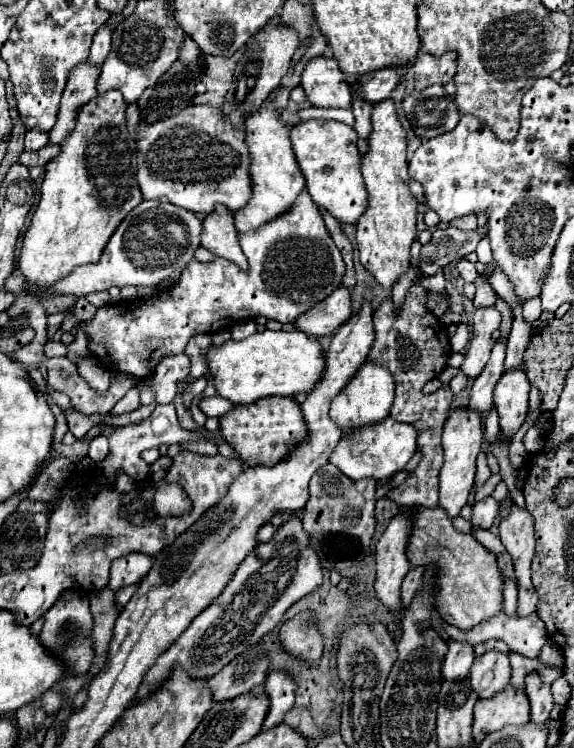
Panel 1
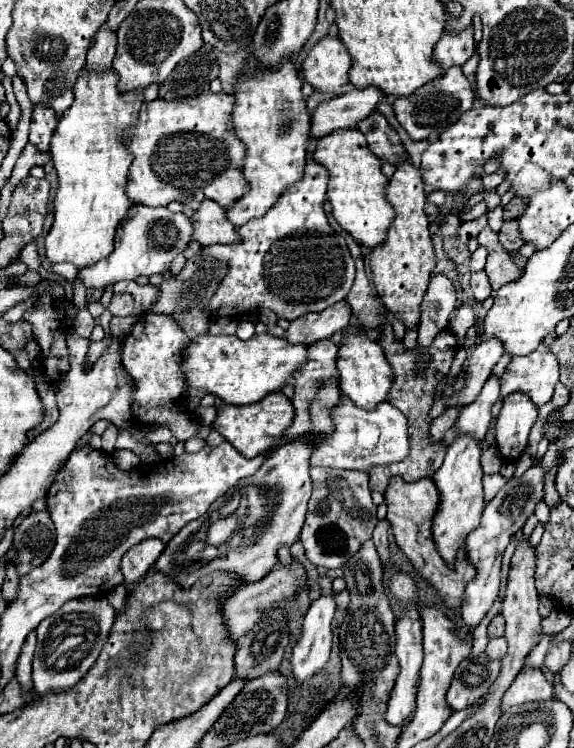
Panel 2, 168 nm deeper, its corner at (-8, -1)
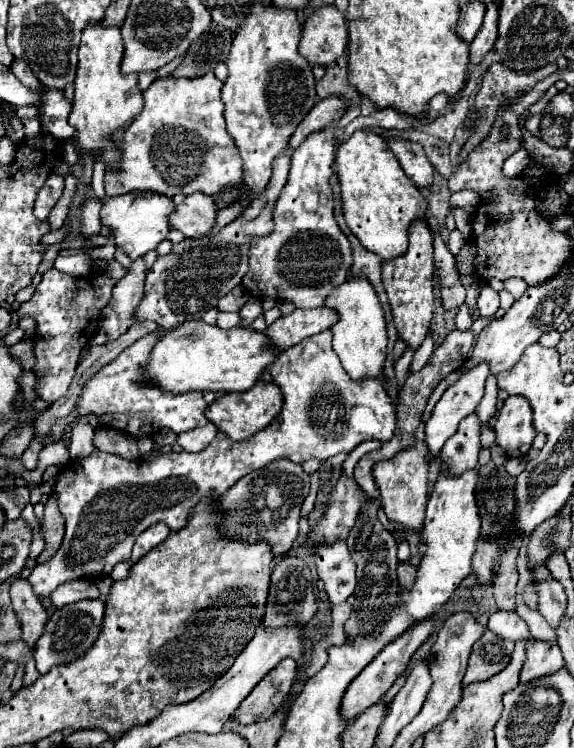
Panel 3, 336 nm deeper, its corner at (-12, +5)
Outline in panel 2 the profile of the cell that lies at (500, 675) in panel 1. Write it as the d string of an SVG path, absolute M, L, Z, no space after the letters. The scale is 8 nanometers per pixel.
M496 637L488 641L486 653L490 659L502 659L506 655L506 639L504 637Z

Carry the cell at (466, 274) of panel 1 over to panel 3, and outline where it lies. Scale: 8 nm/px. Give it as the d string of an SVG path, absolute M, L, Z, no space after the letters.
M482 283L482 291L478 295L478 311L480 311L480 315L482 317L492 317L498 307L500 307L498 293L488 283Z

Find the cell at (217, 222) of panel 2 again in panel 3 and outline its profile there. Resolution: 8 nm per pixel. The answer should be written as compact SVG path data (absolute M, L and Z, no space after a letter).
M196 193L188 195L184 203L176 207L170 221L174 229L182 231L186 237L196 237L208 235L212 231L212 227L216 225L216 215L218 215L216 201L204 193Z

